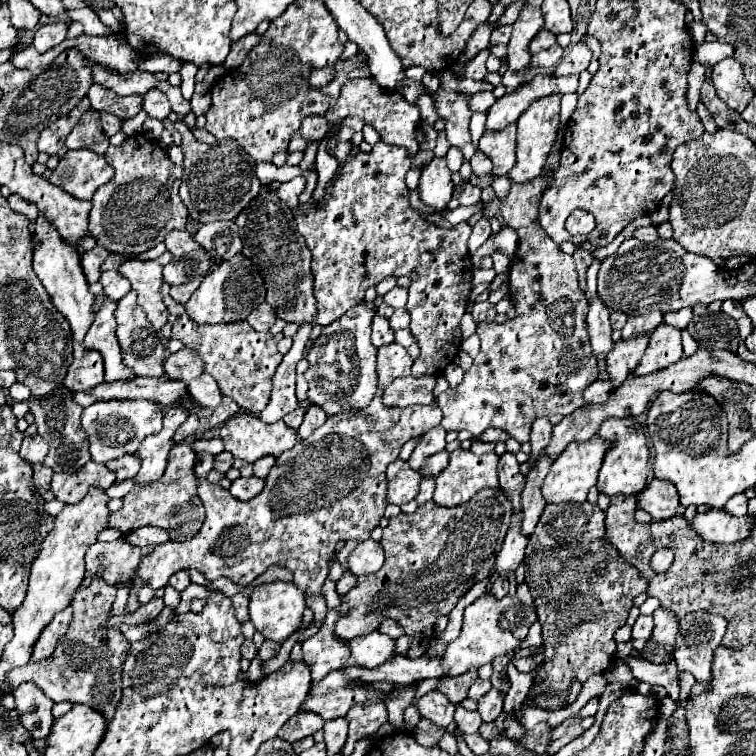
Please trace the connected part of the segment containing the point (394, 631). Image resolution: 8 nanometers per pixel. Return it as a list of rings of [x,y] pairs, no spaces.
[[[383,620],[383,624],[379,626],[379,632],[391,636],[391,638],[399,638],[403,636],[403,628],[395,622],[395,620]]]

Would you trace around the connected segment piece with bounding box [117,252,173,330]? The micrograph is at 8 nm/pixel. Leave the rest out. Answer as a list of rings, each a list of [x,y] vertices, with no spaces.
[[[165,252],[155,260],[127,260],[117,268],[119,274],[131,282],[131,290],[137,292],[137,304],[145,310],[147,320],[153,324],[155,330],[161,330],[169,316],[159,288],[163,282],[161,272],[171,260],[171,252]]]

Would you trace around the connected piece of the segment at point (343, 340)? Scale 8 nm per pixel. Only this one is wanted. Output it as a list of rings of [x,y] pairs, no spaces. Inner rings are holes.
[[[357,304],[345,316],[325,326],[317,344],[309,352],[309,370],[305,380],[309,382],[307,398],[319,406],[327,416],[345,414],[351,410],[363,410],[371,404],[377,392],[375,354],[377,348],[371,344],[371,318],[375,314],[373,304]]]

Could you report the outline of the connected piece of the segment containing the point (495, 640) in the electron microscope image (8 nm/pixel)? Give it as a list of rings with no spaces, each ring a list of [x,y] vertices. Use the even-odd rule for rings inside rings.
[[[485,594],[477,598],[473,604],[465,608],[463,614],[463,628],[459,638],[447,644],[445,652],[441,654],[441,668],[443,676],[461,676],[471,666],[479,668],[483,664],[491,664],[497,656],[513,652],[519,648],[519,644],[525,640],[529,626],[537,620],[533,606],[523,606],[517,598],[505,596],[503,600],[497,600],[493,594]]]

